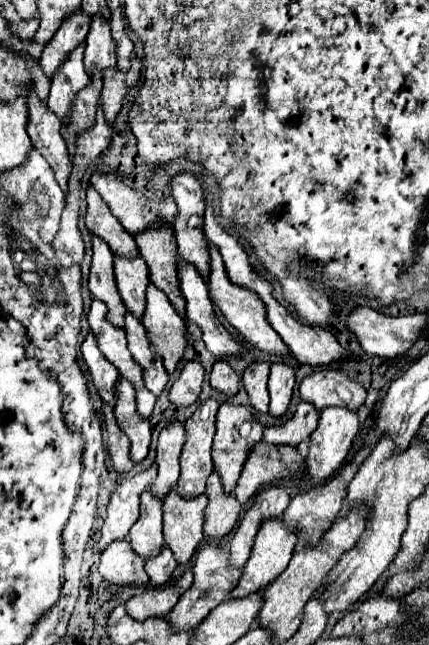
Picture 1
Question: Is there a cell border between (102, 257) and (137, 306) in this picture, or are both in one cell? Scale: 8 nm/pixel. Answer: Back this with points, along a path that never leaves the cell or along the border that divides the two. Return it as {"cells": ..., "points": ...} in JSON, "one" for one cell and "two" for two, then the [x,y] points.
{"cells":"two","points":[[114,255],[113,268],[115,283],[117,284],[119,295],[121,296],[121,299],[123,300],[123,303],[125,304],[125,307],[128,310]]}

